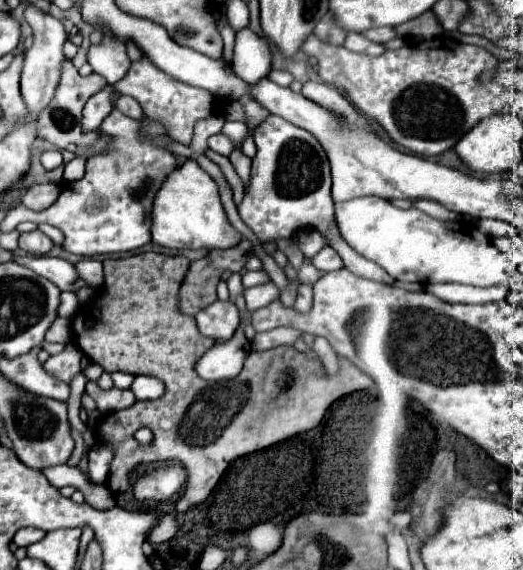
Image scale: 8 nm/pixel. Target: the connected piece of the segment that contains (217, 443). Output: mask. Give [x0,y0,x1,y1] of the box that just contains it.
[71,252,373,512]

